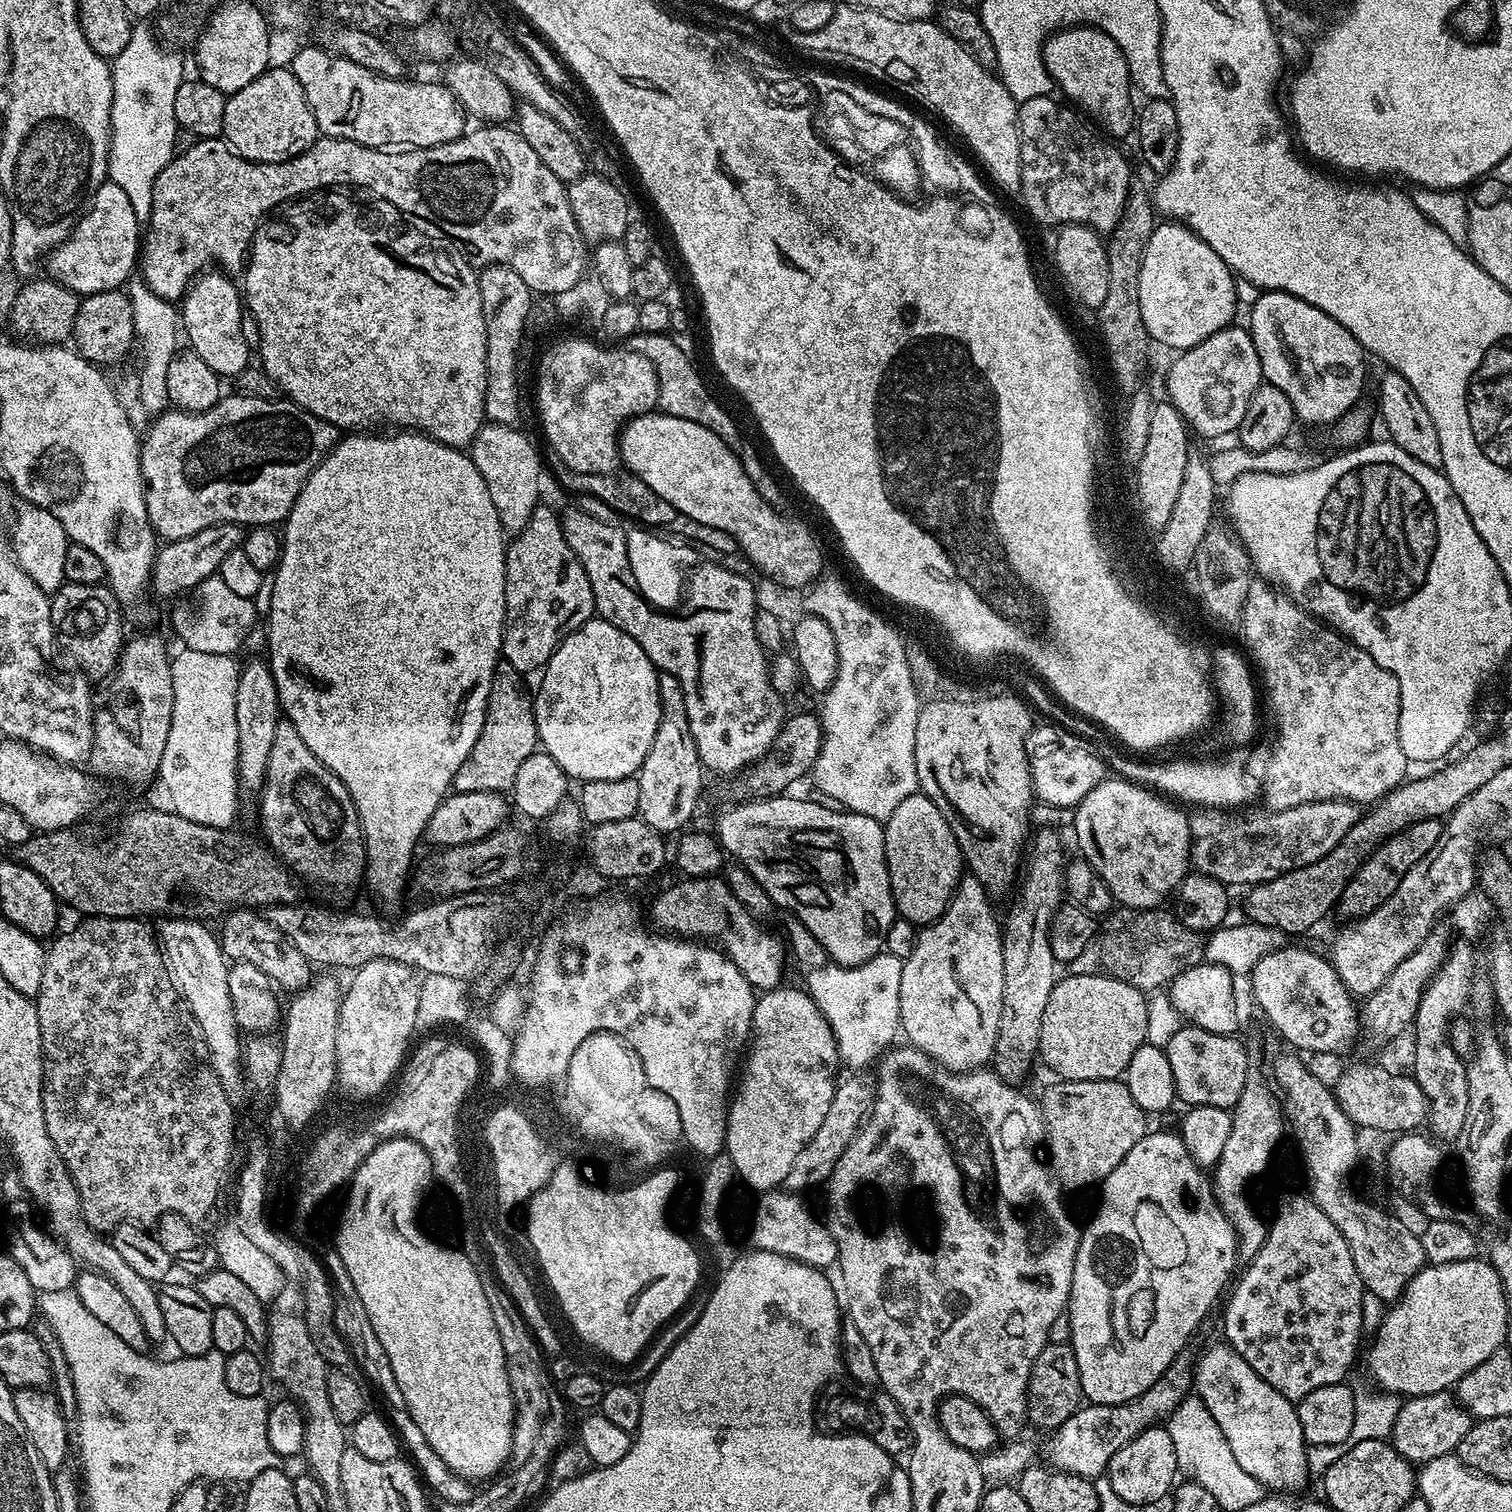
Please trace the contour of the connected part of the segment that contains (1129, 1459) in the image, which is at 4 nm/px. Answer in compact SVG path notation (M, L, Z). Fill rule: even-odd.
M1151 1426L1140 1432L1138 1438L1122 1446L1122 1450L1110 1458L1106 1475L1110 1486L1114 1488L1114 1494L1118 1494L1118 1498L1125 1502L1147 1506L1158 1503L1164 1495L1165 1499L1178 1480L1174 1441L1167 1427Z

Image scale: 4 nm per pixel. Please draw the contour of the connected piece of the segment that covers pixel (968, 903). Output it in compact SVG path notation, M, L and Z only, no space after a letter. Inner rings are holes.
M968 874L956 885L956 892L952 901L946 906L946 910L933 924L925 924L919 929L914 950L905 958L902 966L902 986L898 986L898 1010L900 1011L900 1026L903 1035L908 1035L907 1043L924 1052L934 1062L942 1067L949 1068L951 1072L975 1072L983 1069L984 1064L993 1059L996 1050L996 1039L998 1038L998 1022L1002 1018L1002 950L1004 949L1004 938L1002 935L1002 924L996 920L996 912L992 909L993 901L989 893L984 891L982 882L978 882L975 876Z

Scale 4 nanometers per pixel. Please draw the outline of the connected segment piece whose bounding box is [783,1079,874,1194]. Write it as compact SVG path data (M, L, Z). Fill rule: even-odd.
M841 1079L837 1083L834 1102L830 1102L830 1111L826 1113L826 1118L822 1118L822 1126L818 1126L814 1138L806 1142L798 1158L794 1158L794 1166L790 1166L790 1174L783 1183L789 1193L800 1194L803 1188L812 1188L815 1184L823 1185L832 1177L838 1158L842 1158L846 1146L856 1137L857 1130L864 1123L868 1109L872 1107L873 1095L873 1089L869 1085L867 1088L860 1080Z

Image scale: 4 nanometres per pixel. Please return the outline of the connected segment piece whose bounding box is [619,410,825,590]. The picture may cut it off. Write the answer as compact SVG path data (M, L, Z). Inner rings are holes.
M659 410L647 411L635 416L619 431L619 463L631 475L637 476L658 498L666 498L677 513L693 519L697 524L713 527L718 533L733 536L739 551L767 579L789 589L804 590L813 582L821 579L824 568L824 552L812 532L804 524L791 520L788 514L781 514L766 504L752 482L746 476L739 455L718 438L715 427L690 422L686 418L674 418Z

